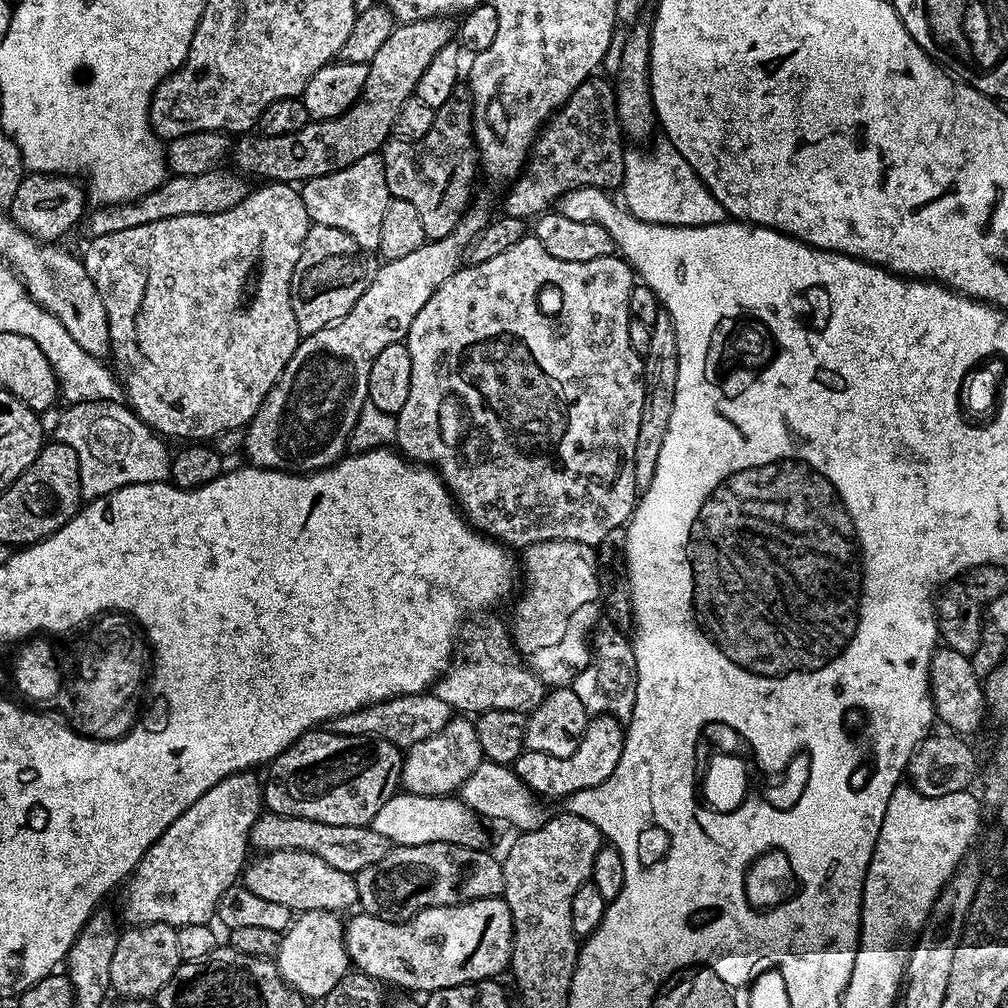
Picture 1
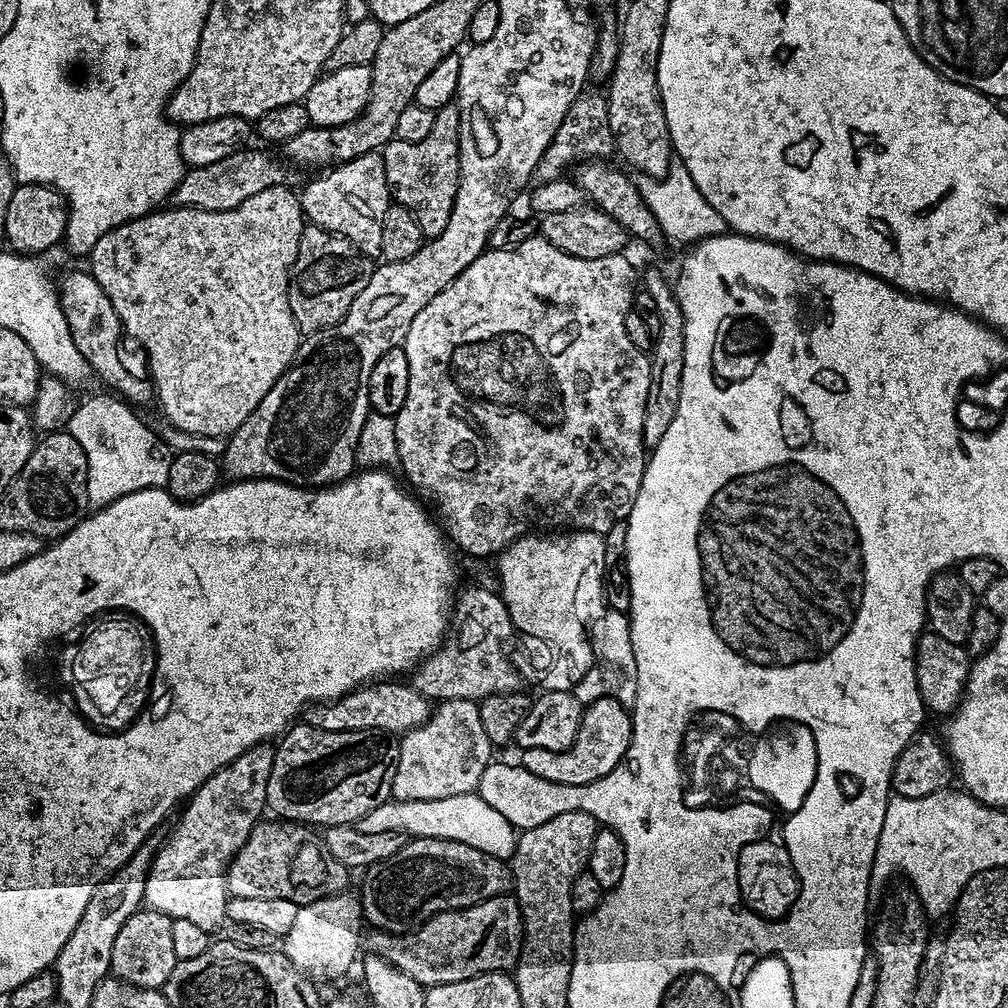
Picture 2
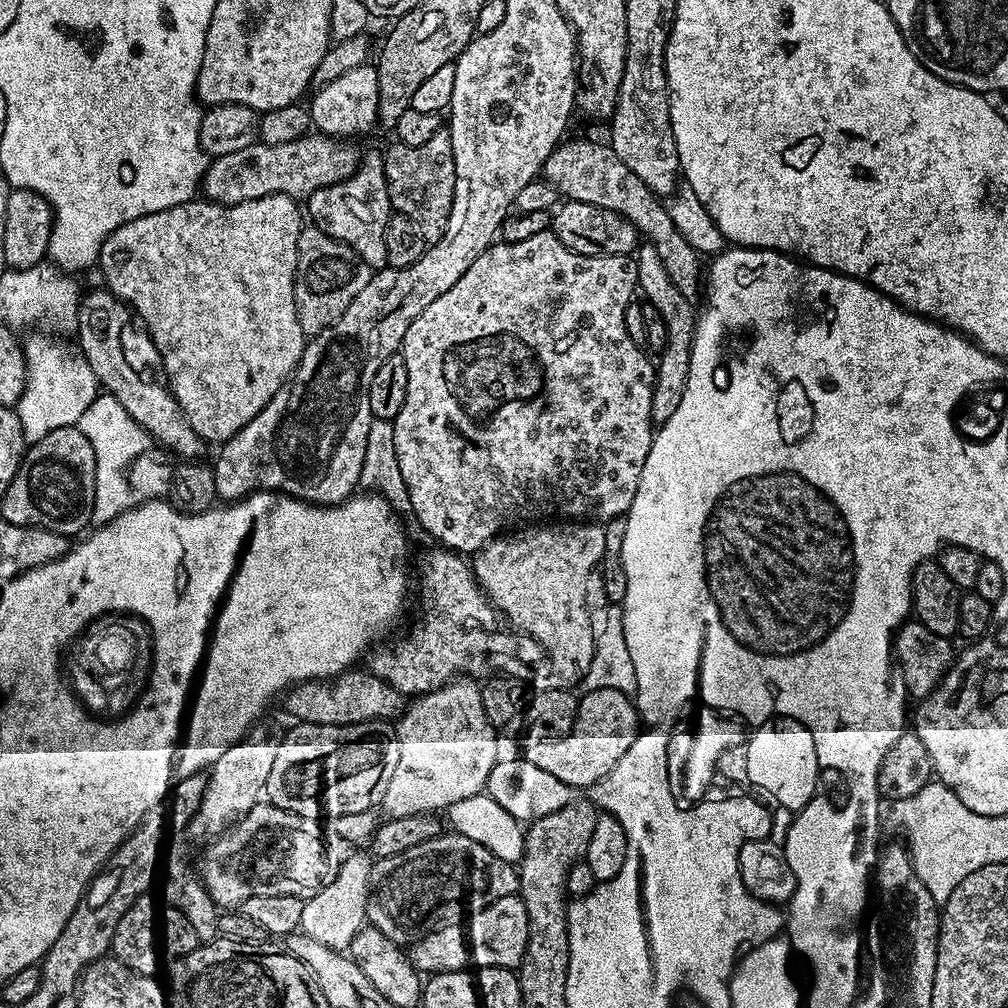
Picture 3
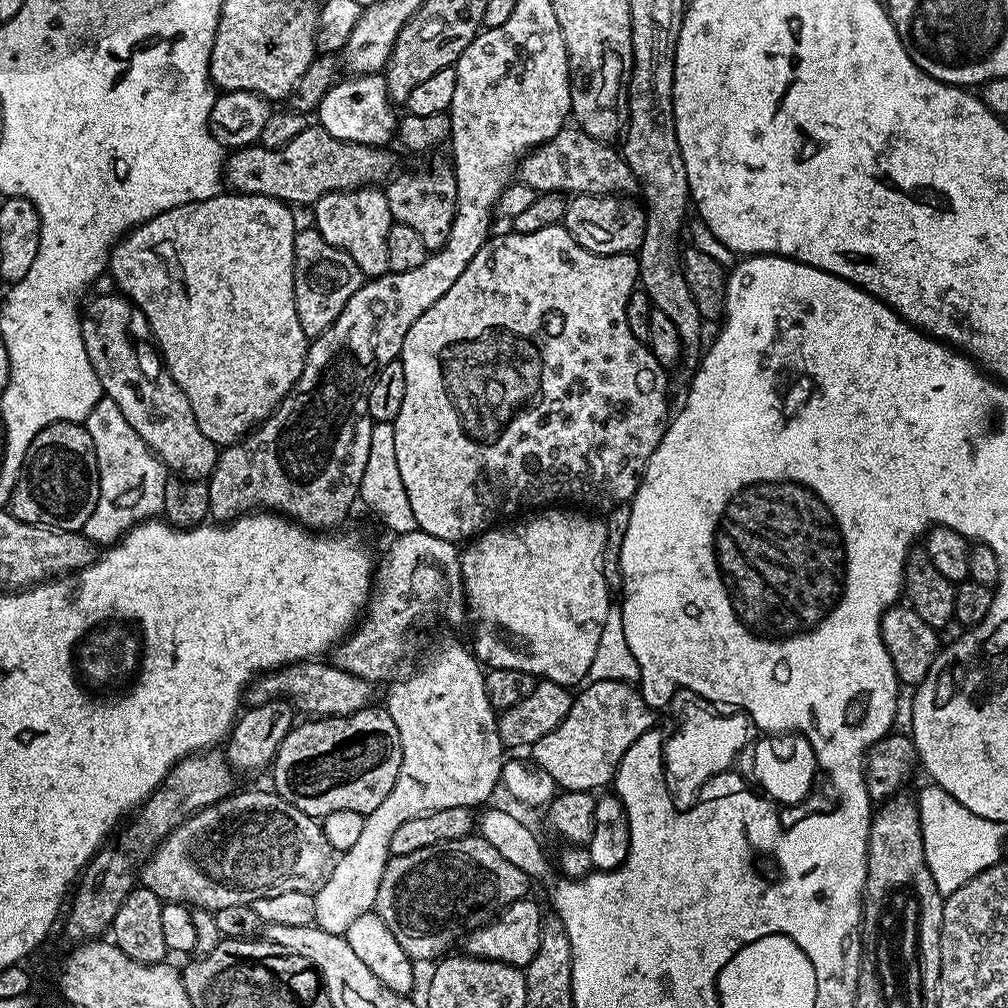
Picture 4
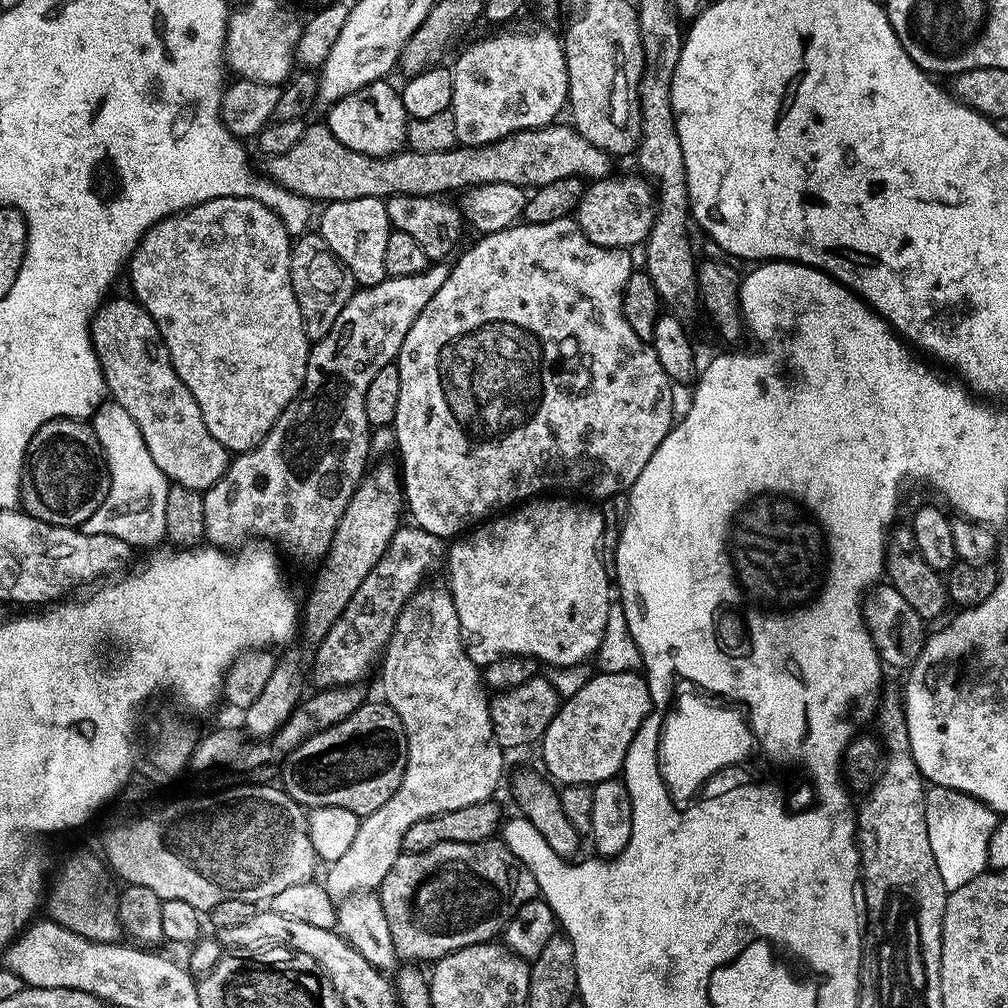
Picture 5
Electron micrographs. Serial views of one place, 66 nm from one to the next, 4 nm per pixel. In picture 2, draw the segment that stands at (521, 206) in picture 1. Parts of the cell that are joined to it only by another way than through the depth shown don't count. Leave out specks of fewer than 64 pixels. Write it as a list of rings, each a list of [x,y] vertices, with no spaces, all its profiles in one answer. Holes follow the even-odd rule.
[[[585,90],[572,103],[562,126],[558,126],[558,134],[554,134],[551,146],[546,150],[546,154],[542,154],[536,167],[535,179],[541,184],[559,180],[567,173],[564,171],[568,167],[571,169],[585,162],[608,158],[608,155],[613,155],[613,152],[614,145],[608,117],[608,97],[603,91]]]

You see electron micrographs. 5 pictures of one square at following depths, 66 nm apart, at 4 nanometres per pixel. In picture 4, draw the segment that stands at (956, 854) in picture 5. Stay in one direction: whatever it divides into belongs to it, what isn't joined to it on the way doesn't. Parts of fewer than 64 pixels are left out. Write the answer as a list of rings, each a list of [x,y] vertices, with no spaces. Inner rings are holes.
[[[929,783],[918,795],[920,833],[924,839],[924,857],[930,874],[943,897],[954,894],[970,878],[1000,863],[1004,848],[1005,825],[982,818],[958,802],[937,784]]]

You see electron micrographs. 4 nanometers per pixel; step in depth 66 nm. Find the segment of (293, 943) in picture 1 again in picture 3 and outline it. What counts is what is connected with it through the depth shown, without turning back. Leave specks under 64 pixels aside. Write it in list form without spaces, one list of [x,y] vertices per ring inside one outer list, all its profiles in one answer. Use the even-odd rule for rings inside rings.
[[[371,855],[352,856],[341,868],[335,869],[331,882],[318,894],[304,901],[302,922],[299,931],[337,950],[344,950],[351,945],[352,939],[365,927],[368,915],[368,887],[372,884]]]

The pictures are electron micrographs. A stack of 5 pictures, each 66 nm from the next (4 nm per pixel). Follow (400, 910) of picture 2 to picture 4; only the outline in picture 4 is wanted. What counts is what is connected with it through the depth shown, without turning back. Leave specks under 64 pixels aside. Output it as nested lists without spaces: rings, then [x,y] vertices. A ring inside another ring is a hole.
[[[473,834],[435,844],[426,850],[414,850],[414,854],[392,856],[382,874],[382,882],[378,882],[374,911],[382,918],[382,922],[386,922],[390,934],[398,938],[398,946],[406,950],[413,962],[435,961],[451,949],[448,947],[456,939],[459,941],[467,937],[469,932],[488,923],[514,902],[525,899],[529,895],[528,884],[530,877],[525,872],[518,870],[514,862],[506,862],[506,858],[502,858],[502,854],[498,854],[498,850],[490,846],[490,842]]]

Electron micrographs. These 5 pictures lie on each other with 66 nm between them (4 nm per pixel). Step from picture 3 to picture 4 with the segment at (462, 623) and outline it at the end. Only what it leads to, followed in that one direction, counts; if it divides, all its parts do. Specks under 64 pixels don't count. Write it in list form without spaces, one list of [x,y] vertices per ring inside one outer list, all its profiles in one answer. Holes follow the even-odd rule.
[[[419,530],[393,535],[391,540],[392,545],[384,552],[384,561],[381,564],[379,561],[375,569],[374,587],[371,596],[368,597],[366,611],[352,631],[336,645],[331,653],[333,656],[330,656],[331,663],[338,670],[365,679],[373,686],[380,686],[383,680],[391,681],[397,675],[396,667],[403,662],[404,651],[408,648],[408,635],[423,616],[445,616],[452,624],[458,623],[463,616],[466,616],[464,583],[460,569],[461,549],[451,540],[434,538],[434,534],[426,534]]]

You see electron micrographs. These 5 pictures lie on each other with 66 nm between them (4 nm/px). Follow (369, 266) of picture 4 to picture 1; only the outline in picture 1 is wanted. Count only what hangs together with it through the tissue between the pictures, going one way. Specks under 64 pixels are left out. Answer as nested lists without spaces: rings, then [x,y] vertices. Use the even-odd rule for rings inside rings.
[[[383,155],[358,158],[358,162],[342,170],[303,181],[299,193],[312,224],[334,226],[334,230],[350,234],[350,238],[354,238],[354,242],[358,242],[358,246],[365,253],[372,254],[377,251],[382,213],[386,211],[390,199]]]

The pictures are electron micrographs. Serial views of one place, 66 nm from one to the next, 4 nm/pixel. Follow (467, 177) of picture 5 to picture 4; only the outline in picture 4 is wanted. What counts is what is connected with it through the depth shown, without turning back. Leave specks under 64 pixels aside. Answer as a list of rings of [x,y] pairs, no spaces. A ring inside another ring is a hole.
[[[309,126],[281,148],[249,146],[227,153],[223,179],[232,192],[269,196],[289,206],[312,206],[328,192],[380,186],[397,171],[396,156],[384,146],[334,138],[325,128]],[[565,126],[560,129],[554,138],[550,138],[544,144],[531,149],[528,155],[518,164],[519,183],[530,186],[537,194],[545,192],[559,192],[561,194],[575,194],[578,196],[619,196],[627,197],[628,192],[635,193],[638,185],[630,166],[624,161],[619,151],[612,149],[611,143],[596,140],[590,134],[586,134],[581,128]]]

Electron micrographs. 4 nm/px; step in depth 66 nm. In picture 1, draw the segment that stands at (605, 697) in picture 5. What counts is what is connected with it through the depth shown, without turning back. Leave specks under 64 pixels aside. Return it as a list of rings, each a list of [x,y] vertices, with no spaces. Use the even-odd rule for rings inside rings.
[[[596,714],[591,717],[586,726],[586,734],[582,734],[582,742],[578,742],[578,750],[570,754],[570,758],[554,758],[541,752],[521,752],[515,762],[515,770],[537,796],[559,801],[570,798],[578,790],[586,790],[590,786],[598,786],[614,774],[614,766],[622,758],[625,725],[615,716]]]

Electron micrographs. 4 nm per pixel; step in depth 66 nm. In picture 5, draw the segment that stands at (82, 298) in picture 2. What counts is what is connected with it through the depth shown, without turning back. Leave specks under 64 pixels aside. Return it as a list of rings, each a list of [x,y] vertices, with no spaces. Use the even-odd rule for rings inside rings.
[[[135,298],[112,299],[105,299],[92,315],[92,345],[102,366],[107,395],[137,423],[155,465],[168,481],[205,493],[228,469],[230,453],[206,430],[202,410],[178,378],[152,315]]]

